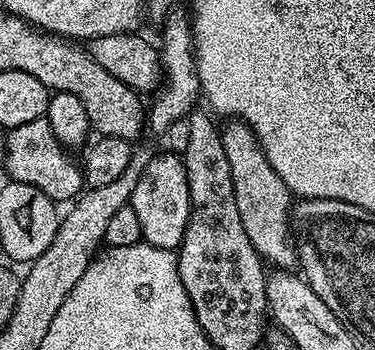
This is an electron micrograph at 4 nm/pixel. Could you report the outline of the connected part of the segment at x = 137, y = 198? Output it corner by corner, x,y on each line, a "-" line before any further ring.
165,150
154,154
140,175
140,180
136,183
129,204
132,210
136,210
140,222
140,234
145,243
150,244
153,248
177,250
182,244
186,227
190,221
188,178
181,155

